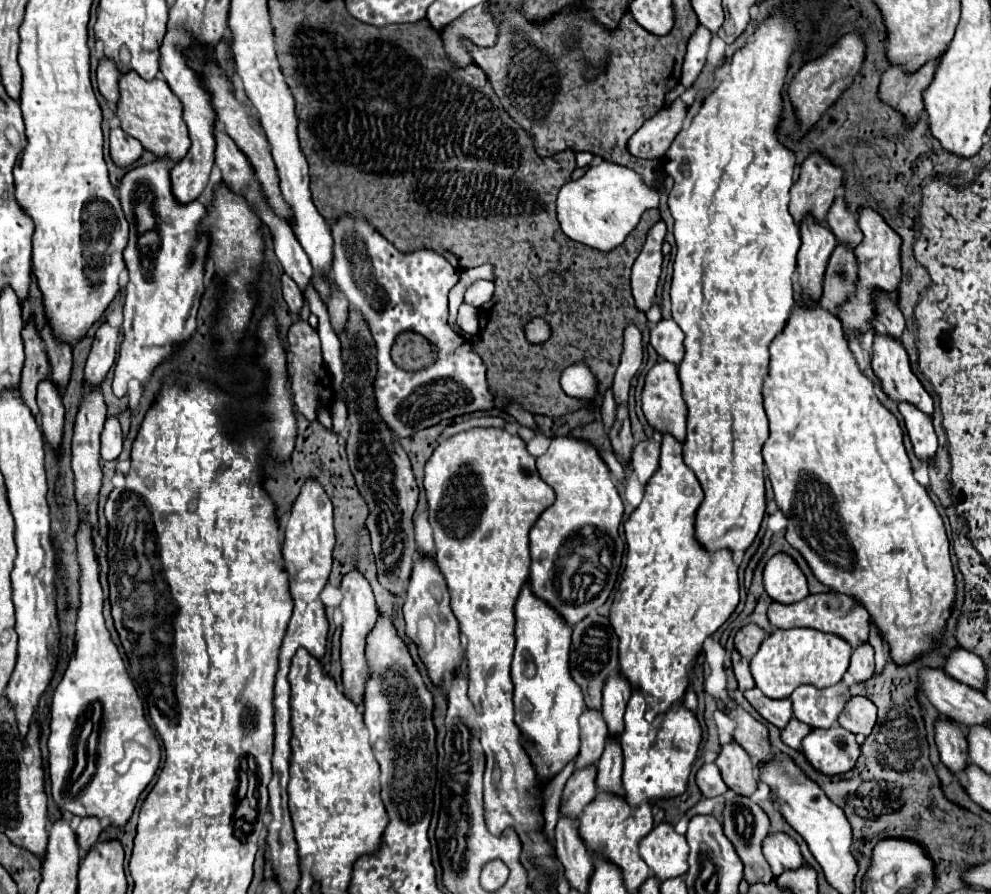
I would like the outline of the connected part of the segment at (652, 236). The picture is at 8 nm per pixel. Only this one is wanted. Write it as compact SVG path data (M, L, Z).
M656 224L648 236L646 244L632 266L632 294L638 310L648 312L656 298L656 286L662 268L662 242L666 236L666 224Z

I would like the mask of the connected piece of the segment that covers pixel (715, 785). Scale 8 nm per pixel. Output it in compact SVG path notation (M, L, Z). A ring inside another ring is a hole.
M704 764L696 774L696 784L698 784L702 796L706 796L706 798L722 796L728 790L716 764Z

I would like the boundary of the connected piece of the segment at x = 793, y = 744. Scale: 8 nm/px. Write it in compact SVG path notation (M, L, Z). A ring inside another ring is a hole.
M792 718L790 724L782 730L782 742L788 744L790 748L798 750L802 738L804 738L808 732L810 732L810 726L806 726L806 724L802 724L802 722L796 722L796 718Z

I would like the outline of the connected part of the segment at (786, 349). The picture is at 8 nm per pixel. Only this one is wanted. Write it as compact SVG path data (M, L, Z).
M796 296L796 302L798 302L796 310L790 316L786 328L770 344L770 374L764 382L764 410L770 420L770 438L766 440L762 454L764 454L766 468L768 468L768 478L772 482L774 494L776 494L776 504L788 518L786 540L790 542L792 548L796 548L802 554L802 558L806 560L806 564L810 566L810 570L818 578L818 582L822 582L824 586L828 586L834 592L854 598L860 606L864 606L868 610L868 614L872 618L870 622L878 628L882 640L888 644L892 662L898 666L906 666L906 664L914 662L916 658L922 658L924 654L928 654L940 646L944 628L946 628L946 620L948 620L954 600L956 600L956 578L954 578L954 568L952 568L952 560L950 560L950 550L948 550L950 542L946 536L946 528L944 528L942 516L938 514L928 492L914 480L912 466L910 466L908 454L902 444L902 430L898 426L898 420L894 418L894 414L890 414L880 404L880 400L874 394L872 382L858 370L854 354L848 348L848 342L842 334L842 324L838 322L838 318L832 312L824 310L822 306L816 306L816 304L800 306L800 296Z

